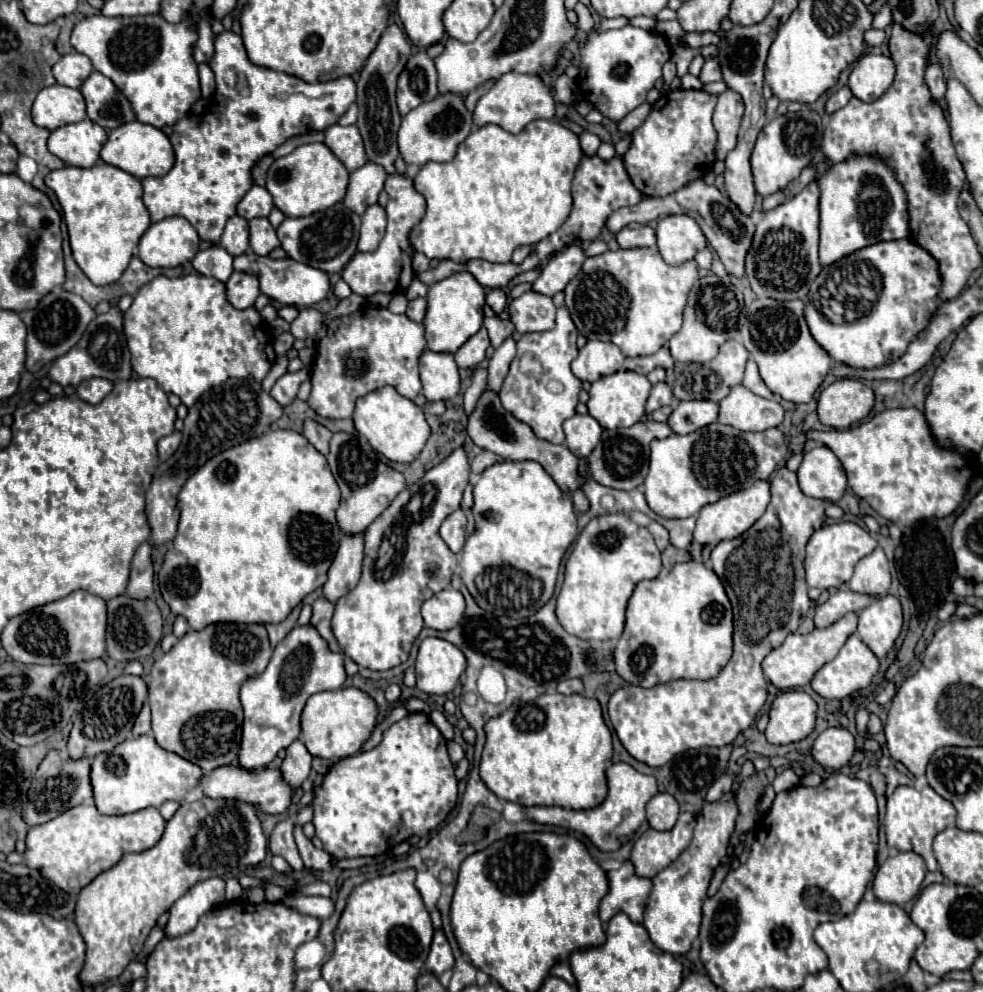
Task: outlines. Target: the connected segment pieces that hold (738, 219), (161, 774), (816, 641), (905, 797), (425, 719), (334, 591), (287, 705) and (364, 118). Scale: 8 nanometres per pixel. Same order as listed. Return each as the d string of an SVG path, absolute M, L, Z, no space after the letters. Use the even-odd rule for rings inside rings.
M704 179L690 181L690 183L686 183L686 187L680 187L678 191L674 191L666 197L644 195L644 199L638 205L622 207L622 209L614 211L612 217L606 221L606 227L612 233L618 233L626 225L632 225L632 223L646 225L650 221L656 221L656 219L662 219L662 217L674 215L674 213L686 213L686 215L694 217L698 221L700 229L704 231L704 237L708 239L708 243L712 245L712 249L716 251L716 255L724 263L728 275L738 277L738 279L744 277L744 259L746 259L746 253L750 249L756 227L748 215L742 215L742 211L738 211L738 207L728 199L728 195L724 195L714 185L706 185Z
M142 735L132 741L122 741L110 753L98 753L92 763L92 787L94 787L94 803L100 813L104 815L124 815L134 813L146 807L160 807L164 801L182 801L188 791L192 791L204 771L158 747L156 739L150 735Z
M846 613L840 621L836 621L834 625L826 627L826 629L814 629L808 635L800 635L800 633L790 633L784 643L776 649L772 649L766 659L762 661L764 673L766 677L772 681L774 687L788 691L788 689L796 689L796 687L804 687L812 681L814 673L828 661L832 661L840 647L846 643L846 639L856 631L858 625L858 615L856 613Z
M910 785L896 787L896 791L888 797L888 809L884 819L888 847L898 851L916 851L924 859L928 871L938 871L938 863L932 853L932 841L940 831L952 827L954 819L956 819L954 805L948 799L940 797L932 787L924 787L920 791Z
M412 713L390 725L382 735L382 743L372 751L346 757L332 765L322 787L314 789L312 823L316 837L322 841L322 849L334 857L382 855L412 835L422 837L436 829L454 809L456 799L458 781L454 777L454 767L446 751L446 739L428 715Z
M364 533L342 535L340 547L328 569L328 581L324 583L324 597L336 603L342 595L352 591L360 579L360 567L364 559Z
M296 625L274 649L274 655L266 671L258 677L250 677L240 691L240 701L244 707L244 727L242 727L242 747L240 765L244 769L266 767L282 747L288 747L300 737L300 715L310 695L340 689L346 681L344 653L330 651L326 639L318 635L316 627Z
M388 25L386 31L382 33L376 49L368 57L364 69L360 71L358 77L358 123L356 127L360 129L360 135L364 139L366 155L368 161L374 161L382 165L388 173L394 173L394 159L400 155L398 145L396 145L396 131L400 127L400 113L396 107L396 79L402 73L404 65L408 63L412 55L412 45L402 33L398 25Z

